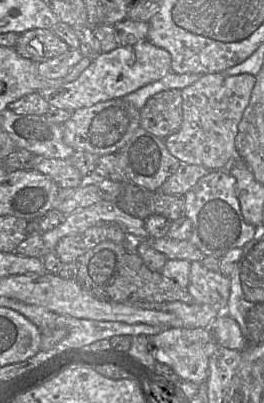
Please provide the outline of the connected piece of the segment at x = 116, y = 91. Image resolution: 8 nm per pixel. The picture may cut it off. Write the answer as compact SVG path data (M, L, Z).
M144 39L133 45L119 45L112 51L100 53L92 58L90 65L75 81L57 88L43 90L39 94L50 107L73 112L99 102L122 98L149 83L160 80L170 71L170 53Z

